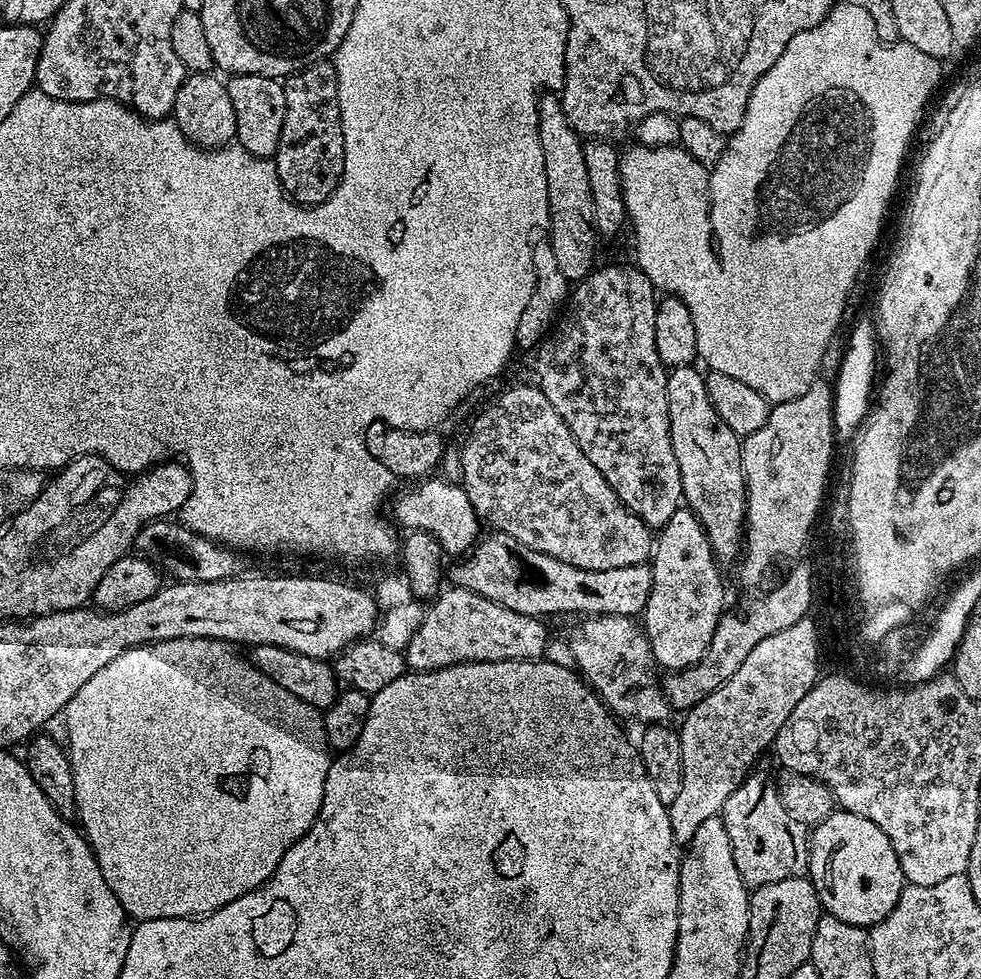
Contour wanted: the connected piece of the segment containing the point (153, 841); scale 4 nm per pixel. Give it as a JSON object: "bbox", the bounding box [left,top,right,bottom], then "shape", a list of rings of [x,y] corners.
{"bbox":[62,636,333,921],"shape":[[[193,636],[139,644],[118,654],[108,666],[102,666],[102,670],[98,670],[98,674],[94,674],[64,707],[62,721],[68,731],[66,751],[74,774],[75,819],[96,855],[106,886],[110,886],[114,898],[118,898],[133,921],[207,916],[234,902],[234,898],[242,898],[242,894],[261,888],[274,874],[278,862],[282,862],[282,854],[286,854],[292,844],[297,844],[318,818],[326,774],[333,762],[321,709],[312,708],[302,702],[302,698],[294,698],[294,694],[282,690],[282,686],[252,665],[251,659],[244,657],[243,660],[236,652],[239,651],[227,640]]]}

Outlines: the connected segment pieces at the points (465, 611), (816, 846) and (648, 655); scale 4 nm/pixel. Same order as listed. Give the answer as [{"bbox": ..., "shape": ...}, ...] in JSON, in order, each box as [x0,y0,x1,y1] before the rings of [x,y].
[{"bbox":[406,586,548,672],"shape":[[[448,586],[443,589],[427,605],[422,624],[418,626],[414,636],[410,638],[406,649],[406,664],[413,672],[433,672],[434,670],[442,670],[446,666],[454,666],[455,664],[469,664],[470,662],[498,662],[499,660],[535,660],[545,655],[544,647],[548,644],[548,628],[543,619],[538,616],[527,616],[526,614],[518,614],[518,610],[510,610],[506,606],[502,606],[498,602],[490,602],[490,598],[482,598],[482,594],[474,594],[474,590],[466,590],[465,588],[457,588]]]},{"bbox":[807,810,905,930],"shape":[[[834,810],[820,824],[811,829],[808,838],[808,870],[807,879],[811,880],[814,890],[820,899],[821,909],[834,918],[842,918],[842,922],[850,922],[854,926],[868,930],[873,924],[882,922],[890,910],[898,902],[905,886],[902,866],[898,862],[898,854],[894,854],[894,846],[890,846],[890,838],[870,822],[870,818],[862,818],[853,812]]]},{"bbox":[572,616,670,726],"shape":[[[589,616],[579,622],[580,629],[572,636],[572,656],[576,659],[575,671],[580,673],[584,683],[599,696],[613,717],[621,721],[637,720],[640,726],[667,721],[668,712],[670,713],[668,697],[664,694],[658,676],[656,680],[657,669],[654,667],[650,642],[643,627],[631,616]]]}]

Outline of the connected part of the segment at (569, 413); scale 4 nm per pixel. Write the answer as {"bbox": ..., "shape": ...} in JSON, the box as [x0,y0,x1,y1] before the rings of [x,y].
{"bbox":[534,264,684,530],"shape":[[[608,264],[605,268],[597,267],[571,289],[562,315],[534,352],[536,376],[540,379],[538,387],[546,394],[550,406],[558,410],[562,422],[566,422],[582,454],[598,466],[620,501],[653,530],[668,524],[684,504],[682,474],[670,438],[668,372],[658,358],[658,346],[654,346],[657,303],[658,289],[639,266],[627,268],[624,264]]]}

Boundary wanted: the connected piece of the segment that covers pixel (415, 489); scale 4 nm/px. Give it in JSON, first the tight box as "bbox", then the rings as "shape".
{"bbox":[391,478,481,558],"shape":[[[434,478],[421,479],[405,487],[408,488],[405,492],[397,491],[396,501],[392,504],[391,519],[397,525],[405,524],[405,529],[430,534],[439,542],[441,553],[448,555],[449,552],[452,558],[463,557],[481,535],[481,521],[474,506],[470,506],[470,498],[463,486],[459,483],[451,484],[448,480],[432,479]]]}

